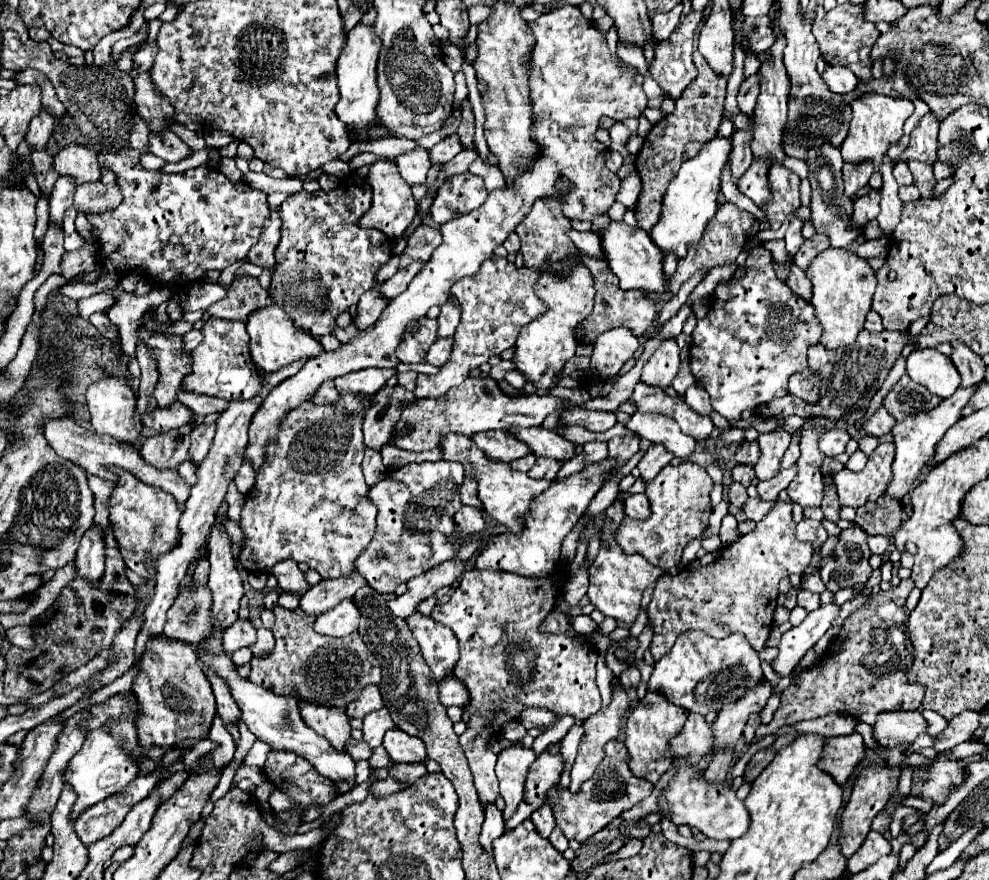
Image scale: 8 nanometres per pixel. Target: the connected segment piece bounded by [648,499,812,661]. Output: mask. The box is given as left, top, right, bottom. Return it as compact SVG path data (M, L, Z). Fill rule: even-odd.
M778 499L776 505L764 515L764 519L756 523L756 529L742 535L736 543L722 547L714 553L708 553L702 559L692 561L678 575L662 575L654 587L652 601L648 607L648 619L654 627L654 639L650 643L654 661L664 657L672 649L676 637L688 629L704 631L716 639L728 637L730 633L742 633L756 651L762 651L766 647L766 639L772 627L772 613L776 609L776 597L778 597L778 581L794 573L802 575L802 571L808 567L812 557L810 549L812 545L796 539L792 503Z

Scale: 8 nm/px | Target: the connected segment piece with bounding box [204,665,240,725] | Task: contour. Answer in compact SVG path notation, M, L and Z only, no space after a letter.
M204 665L204 675L208 677L208 681L212 685L212 691L214 691L214 697L216 697L216 709L218 709L220 719L224 723L238 725L240 723L240 709L238 709L236 701L232 699L230 691L228 691L228 685L206 665Z

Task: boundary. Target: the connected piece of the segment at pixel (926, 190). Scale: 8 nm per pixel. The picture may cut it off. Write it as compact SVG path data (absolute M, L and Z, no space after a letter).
M908 161L908 167L910 167L912 175L914 175L914 185L918 187L920 195L924 199L930 199L932 189L936 185L934 175L932 175L932 165L924 165L922 161Z

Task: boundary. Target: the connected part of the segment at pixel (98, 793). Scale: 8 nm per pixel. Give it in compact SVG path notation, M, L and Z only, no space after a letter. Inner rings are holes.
M106 727L88 733L82 749L68 761L68 767L62 773L64 785L70 785L76 793L76 803L72 807L72 821L78 819L78 815L84 813L84 809L96 805L98 801L126 787L132 779L136 779L136 773L138 773L136 763L116 745L116 741L110 737Z

